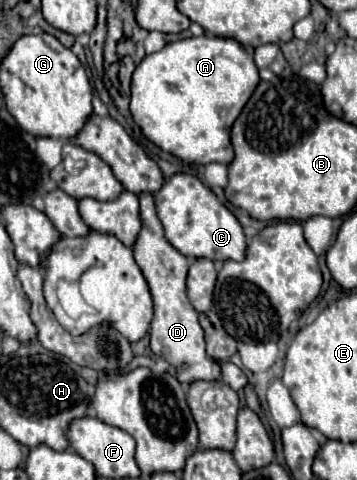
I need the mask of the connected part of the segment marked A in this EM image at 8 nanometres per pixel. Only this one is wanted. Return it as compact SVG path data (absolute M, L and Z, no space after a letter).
M202 36L186 38L166 44L160 52L146 56L132 74L132 100L130 112L134 122L140 126L142 134L154 142L160 150L174 154L188 164L230 164L234 160L234 150L230 146L230 128L244 104L250 100L252 92L260 82L258 68L250 52L232 38Z

